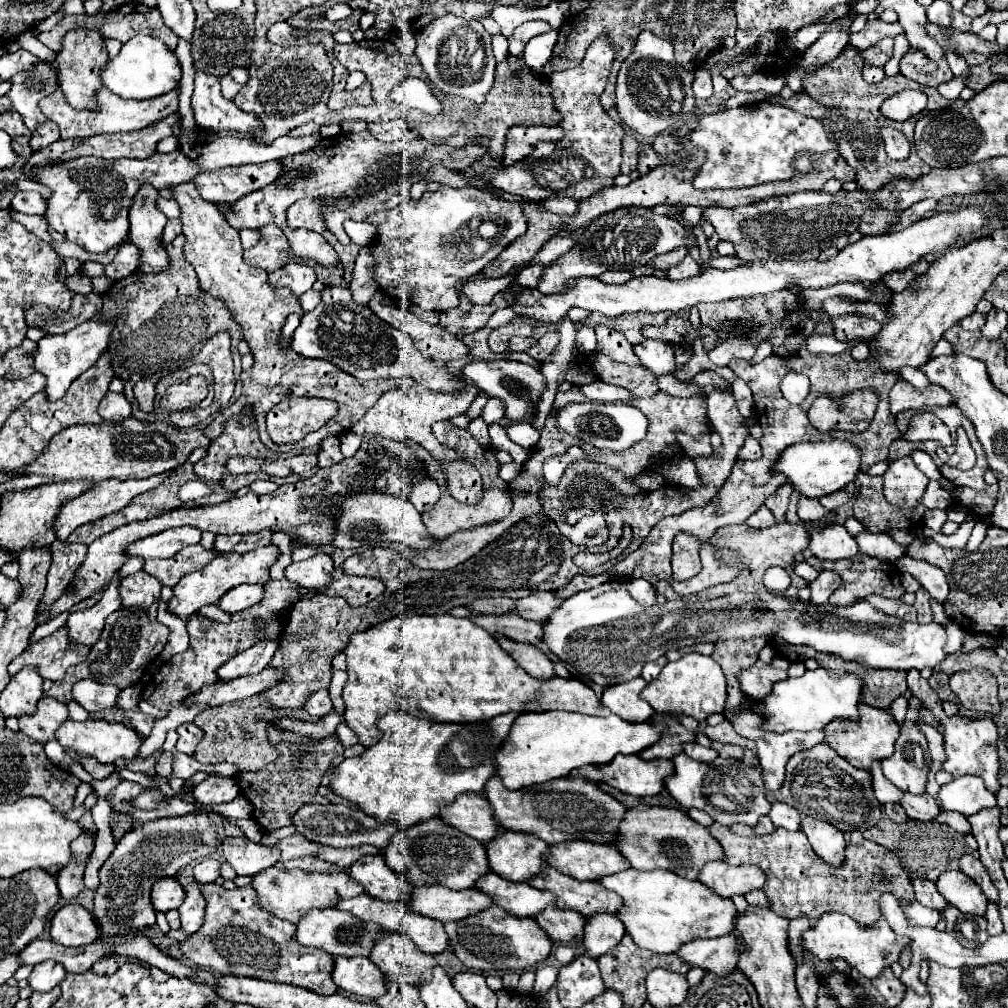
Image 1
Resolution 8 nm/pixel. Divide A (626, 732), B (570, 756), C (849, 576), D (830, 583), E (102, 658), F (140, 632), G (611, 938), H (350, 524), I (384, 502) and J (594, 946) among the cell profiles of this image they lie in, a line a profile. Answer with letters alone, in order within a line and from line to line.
A B
C
D
E F
G J
H I

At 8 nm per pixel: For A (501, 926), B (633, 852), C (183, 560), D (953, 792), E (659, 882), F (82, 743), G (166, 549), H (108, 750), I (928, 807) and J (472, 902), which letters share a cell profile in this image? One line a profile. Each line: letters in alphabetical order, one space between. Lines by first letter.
A
B
C
D
E
F H
G
I
J

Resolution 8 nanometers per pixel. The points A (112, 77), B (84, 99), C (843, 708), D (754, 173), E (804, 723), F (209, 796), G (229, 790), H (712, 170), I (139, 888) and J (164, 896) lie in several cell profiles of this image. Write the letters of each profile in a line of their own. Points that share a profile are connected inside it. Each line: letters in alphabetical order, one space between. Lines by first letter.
A
B
C E
D H
F G
I
J

